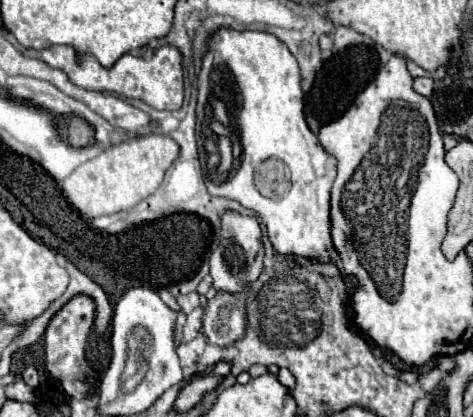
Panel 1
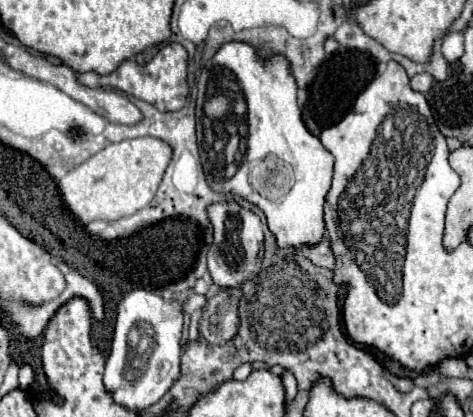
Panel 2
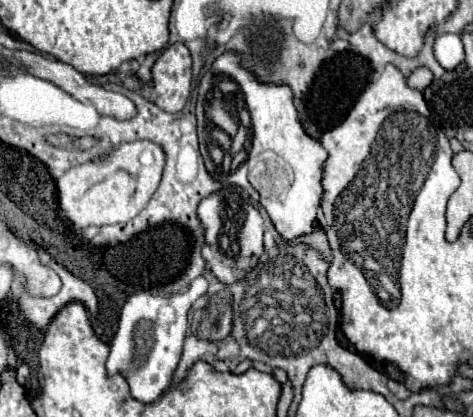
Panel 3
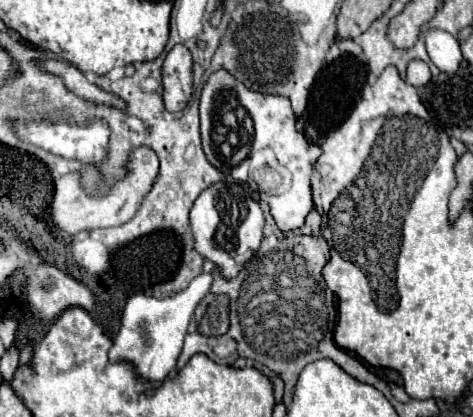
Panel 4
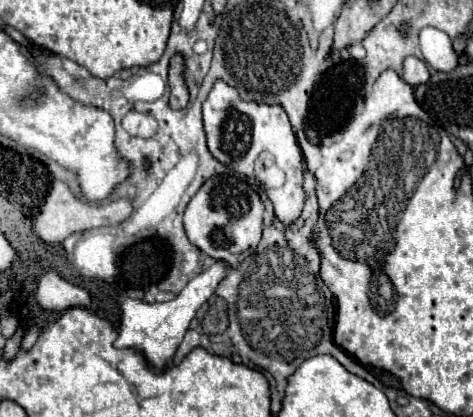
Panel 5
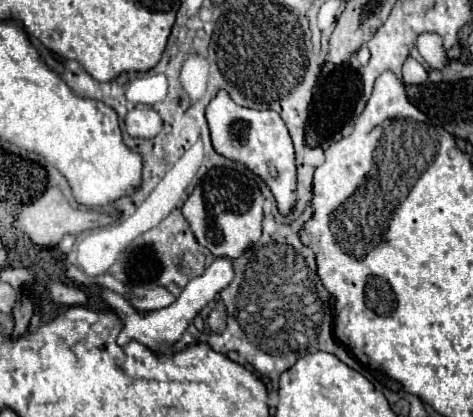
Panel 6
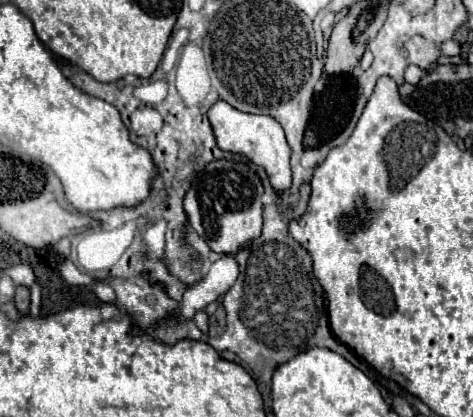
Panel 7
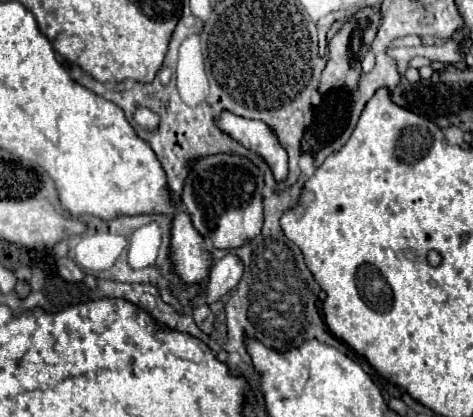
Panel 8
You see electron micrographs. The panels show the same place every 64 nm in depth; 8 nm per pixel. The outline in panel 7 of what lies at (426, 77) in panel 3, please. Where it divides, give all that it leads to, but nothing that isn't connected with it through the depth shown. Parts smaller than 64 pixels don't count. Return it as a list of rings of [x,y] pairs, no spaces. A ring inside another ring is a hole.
[[[408,64],[408,66],[406,66],[404,80],[406,80],[408,84],[418,84],[418,82],[422,80],[422,76],[424,76],[424,70],[422,70],[422,68],[418,68],[416,64]]]

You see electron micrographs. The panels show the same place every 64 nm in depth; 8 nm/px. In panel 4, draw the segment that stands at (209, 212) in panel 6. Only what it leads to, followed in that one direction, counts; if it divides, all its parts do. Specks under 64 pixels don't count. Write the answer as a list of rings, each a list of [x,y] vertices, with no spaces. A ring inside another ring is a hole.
[[[226,180],[206,188],[190,210],[190,224],[194,230],[196,250],[220,270],[224,278],[236,278],[238,272],[252,260],[263,239],[264,214],[246,186]]]

